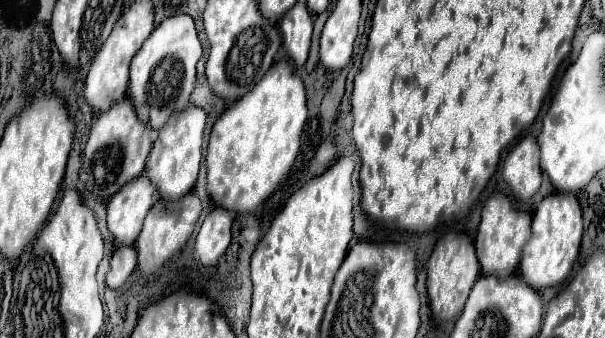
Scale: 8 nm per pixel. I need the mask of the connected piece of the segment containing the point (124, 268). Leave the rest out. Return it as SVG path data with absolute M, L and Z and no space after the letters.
M119 246L111 258L111 268L107 272L107 286L113 290L121 288L127 282L127 278L131 276L131 272L135 270L135 266L137 266L135 248L133 246Z

